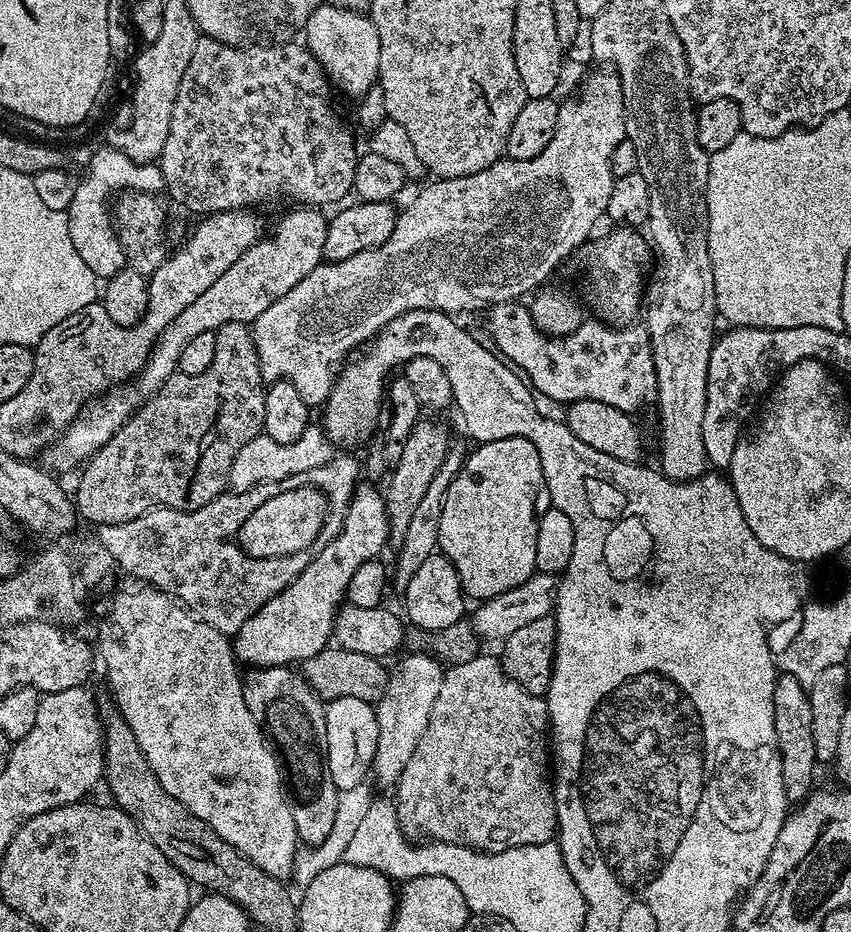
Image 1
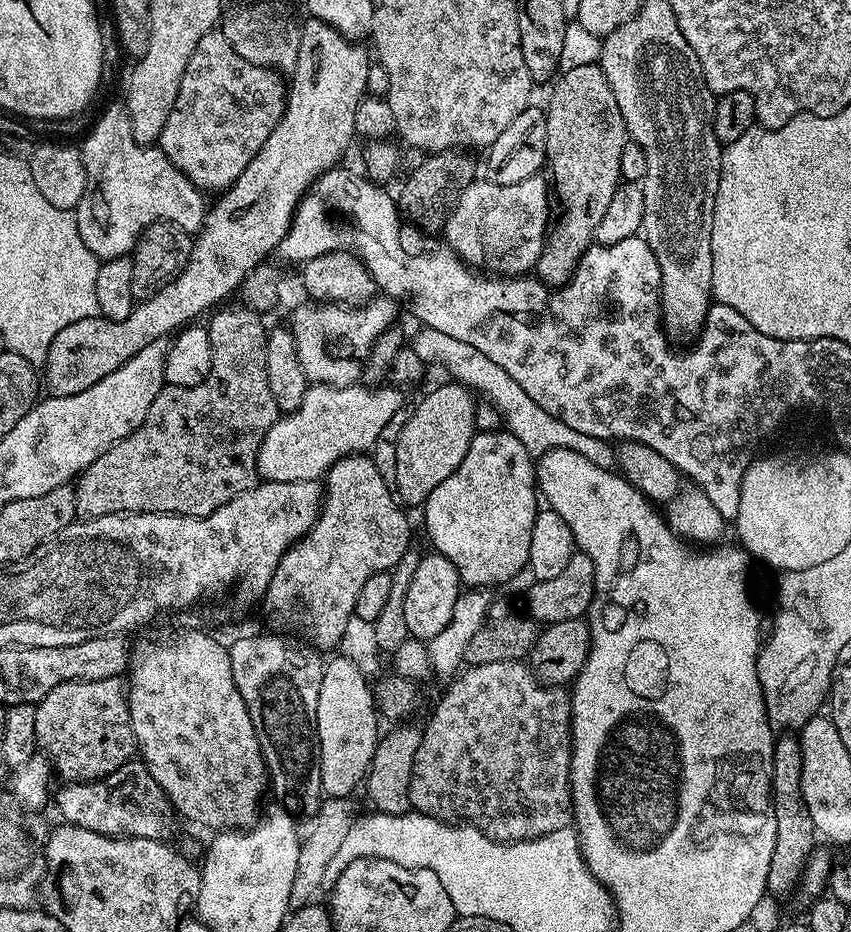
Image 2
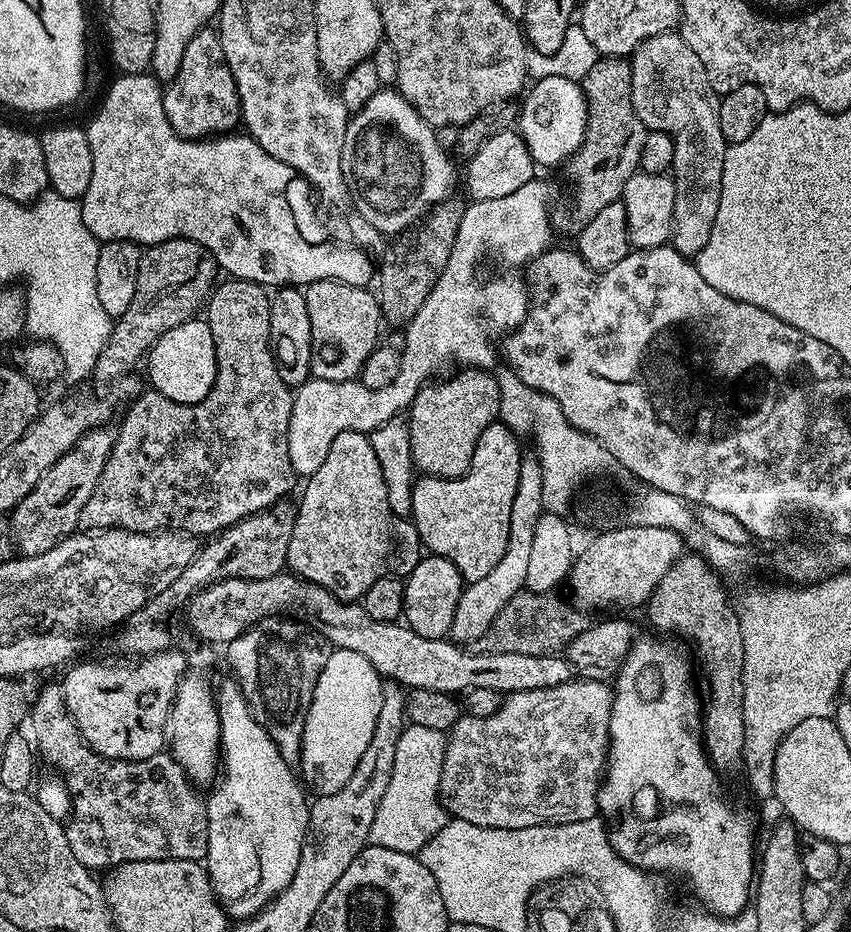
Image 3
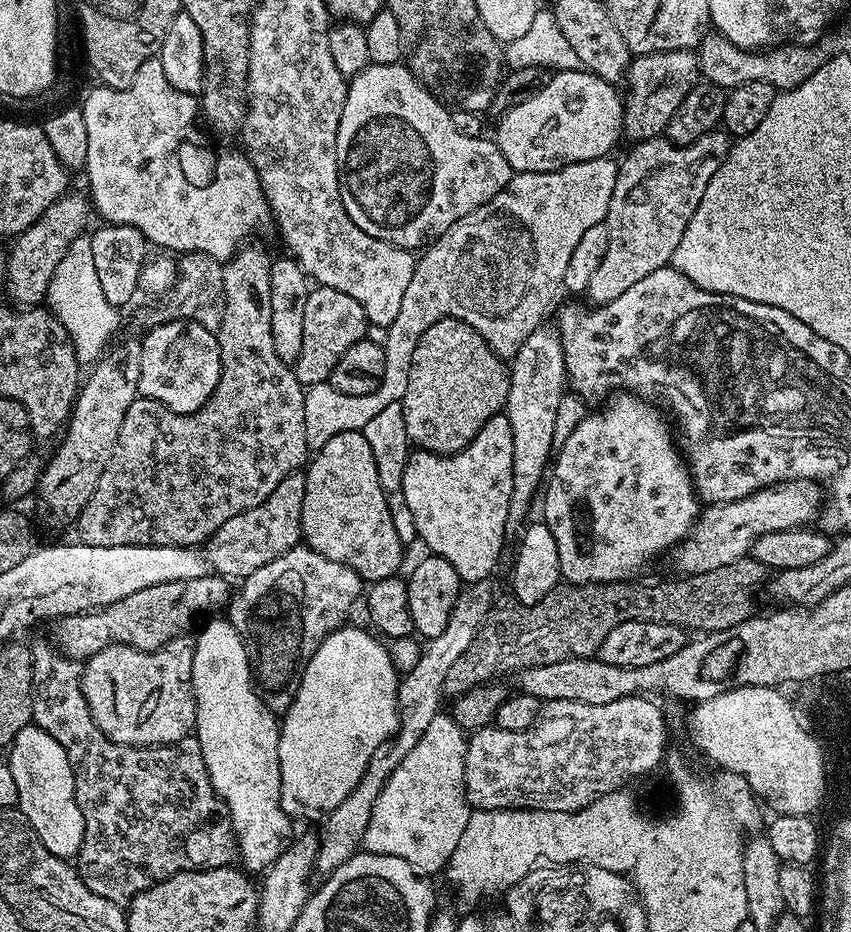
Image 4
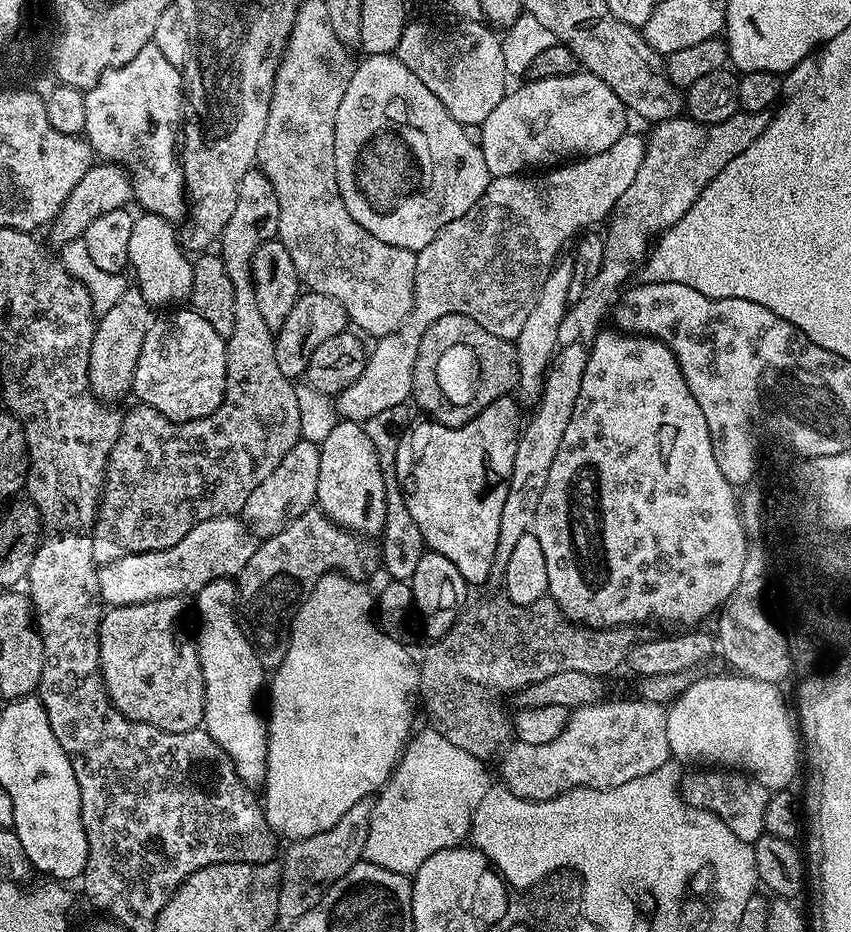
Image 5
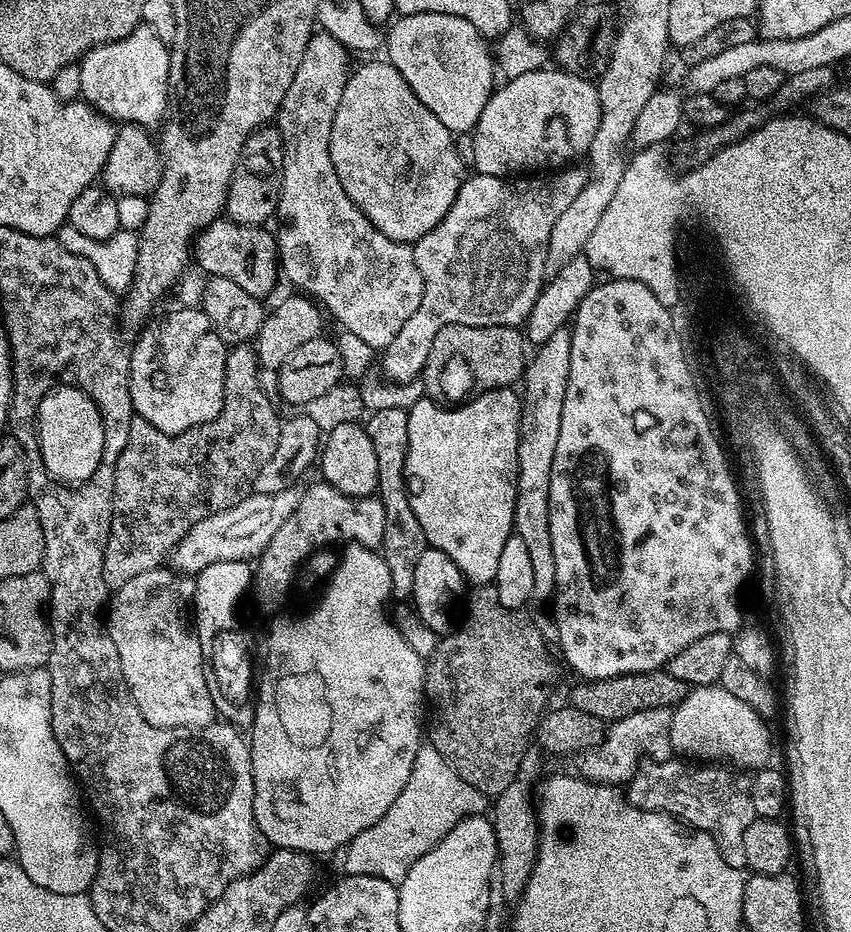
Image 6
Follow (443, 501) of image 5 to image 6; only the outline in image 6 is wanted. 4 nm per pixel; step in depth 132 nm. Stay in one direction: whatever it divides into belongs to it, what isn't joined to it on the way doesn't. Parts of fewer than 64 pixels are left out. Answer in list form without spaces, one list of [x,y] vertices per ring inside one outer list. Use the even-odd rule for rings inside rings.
[[[515,387],[495,388],[489,392],[479,393],[467,402],[459,406],[441,406],[431,398],[422,398],[408,409],[408,421],[410,422],[410,438],[408,439],[408,453],[406,454],[406,466],[404,467],[404,480],[408,484],[408,497],[410,498],[410,510],[414,510],[414,518],[422,525],[422,534],[427,547],[442,550],[454,566],[464,575],[469,585],[491,584],[498,574],[498,561],[502,555],[502,546],[514,535],[512,523],[514,522],[514,502],[516,501],[516,487],[518,486],[518,442],[520,441],[520,401],[521,393]]]

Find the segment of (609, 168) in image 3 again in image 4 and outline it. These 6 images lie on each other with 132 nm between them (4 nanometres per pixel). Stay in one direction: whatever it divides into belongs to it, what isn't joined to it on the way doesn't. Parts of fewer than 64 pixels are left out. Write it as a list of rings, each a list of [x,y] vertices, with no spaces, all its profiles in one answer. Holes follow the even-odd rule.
[[[690,48],[637,55],[630,65],[630,80],[631,76],[632,89],[623,97],[624,136],[632,142],[653,140],[655,136],[664,136],[674,110],[682,106],[686,94],[701,79],[700,58]]]

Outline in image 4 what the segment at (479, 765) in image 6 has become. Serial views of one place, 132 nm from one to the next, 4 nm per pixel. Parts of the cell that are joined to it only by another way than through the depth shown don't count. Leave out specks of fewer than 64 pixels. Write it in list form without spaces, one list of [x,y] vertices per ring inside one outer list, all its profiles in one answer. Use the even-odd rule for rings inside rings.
[[[747,555],[738,562],[718,566],[718,570],[680,579],[684,580],[664,580],[661,584],[564,582],[546,594],[542,602],[494,606],[488,611],[482,630],[478,630],[478,638],[474,638],[466,654],[450,666],[444,691],[455,698],[479,684],[495,681],[503,672],[515,674],[530,666],[546,666],[566,658],[595,657],[602,638],[622,622],[669,624],[696,634],[738,626],[738,622],[746,622],[757,611],[756,595],[768,584],[770,569]]]

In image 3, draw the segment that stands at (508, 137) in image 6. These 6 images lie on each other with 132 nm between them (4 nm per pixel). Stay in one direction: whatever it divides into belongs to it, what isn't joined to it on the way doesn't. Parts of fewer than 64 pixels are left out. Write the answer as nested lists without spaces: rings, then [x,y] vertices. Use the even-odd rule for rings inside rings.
[[[542,77],[527,89],[523,97],[518,131],[530,150],[533,165],[554,168],[566,162],[578,150],[584,141],[587,121],[588,103],[584,89],[577,81],[565,77]]]

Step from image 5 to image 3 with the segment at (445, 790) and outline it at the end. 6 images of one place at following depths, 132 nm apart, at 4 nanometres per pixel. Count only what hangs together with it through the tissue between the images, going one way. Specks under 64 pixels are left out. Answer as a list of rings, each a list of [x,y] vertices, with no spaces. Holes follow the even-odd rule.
[[[409,723],[405,727],[404,733],[398,738],[398,751],[394,753],[394,770],[390,773],[390,786],[386,786],[386,794],[382,794],[382,802],[378,802],[378,814],[374,814],[374,826],[370,826],[369,841],[377,848],[385,848],[386,850],[398,850],[399,852],[419,853],[422,846],[426,846],[426,842],[430,842],[430,838],[434,838],[434,834],[438,834],[438,830],[442,830],[442,826],[448,823],[450,817],[448,811],[444,808],[444,803],[440,800],[440,779],[442,778],[442,762],[446,754],[446,746],[448,745],[448,737],[445,733],[438,730],[430,730],[430,726],[418,726]]]

